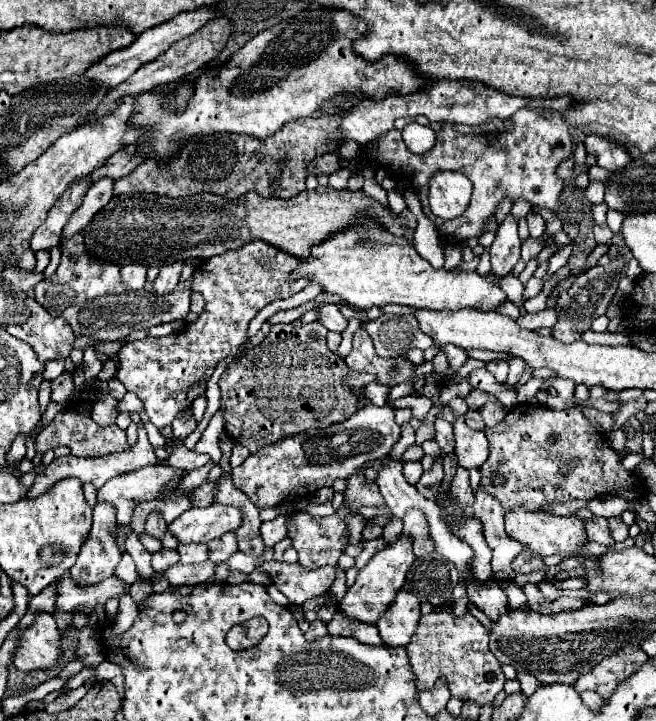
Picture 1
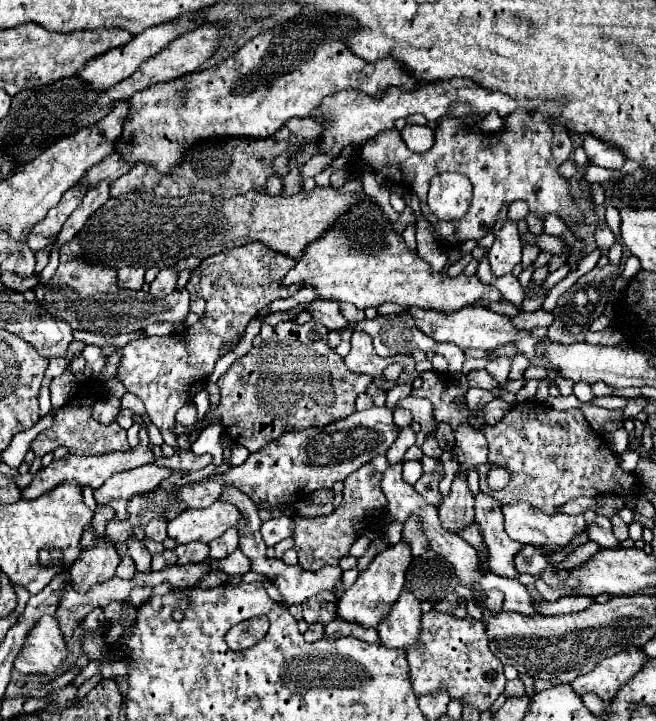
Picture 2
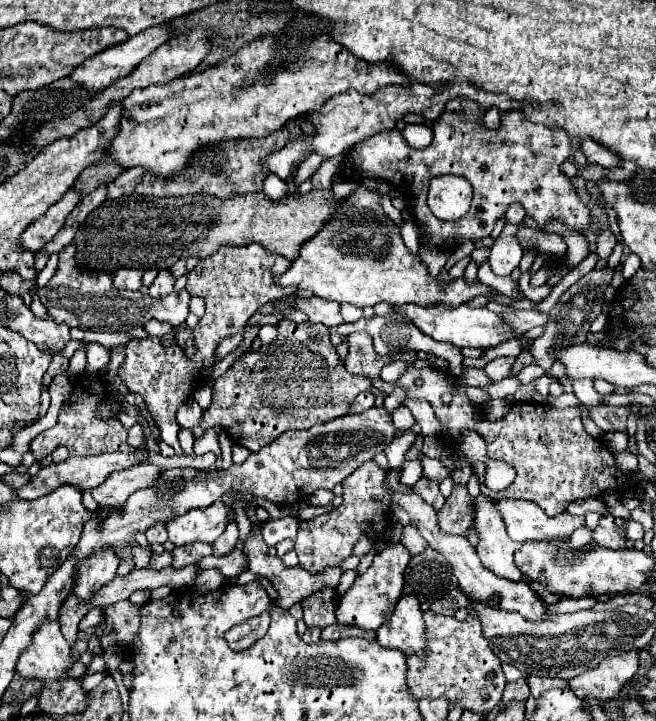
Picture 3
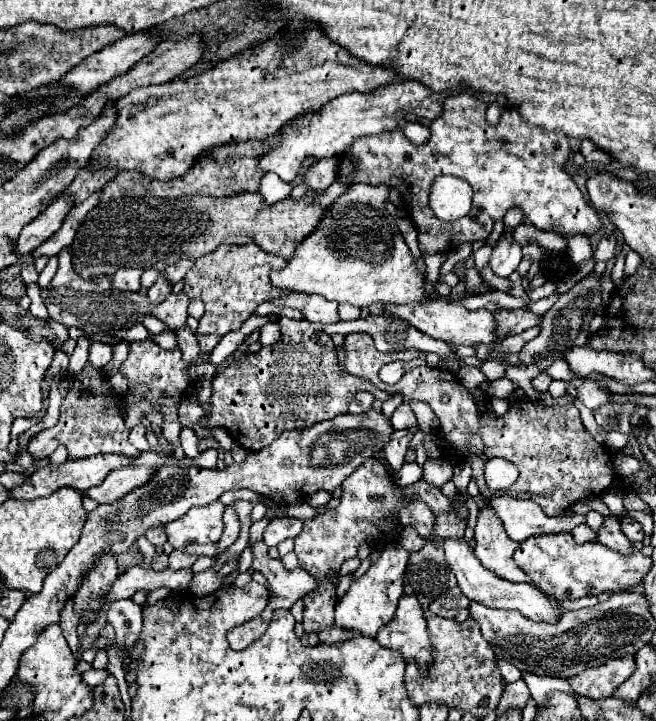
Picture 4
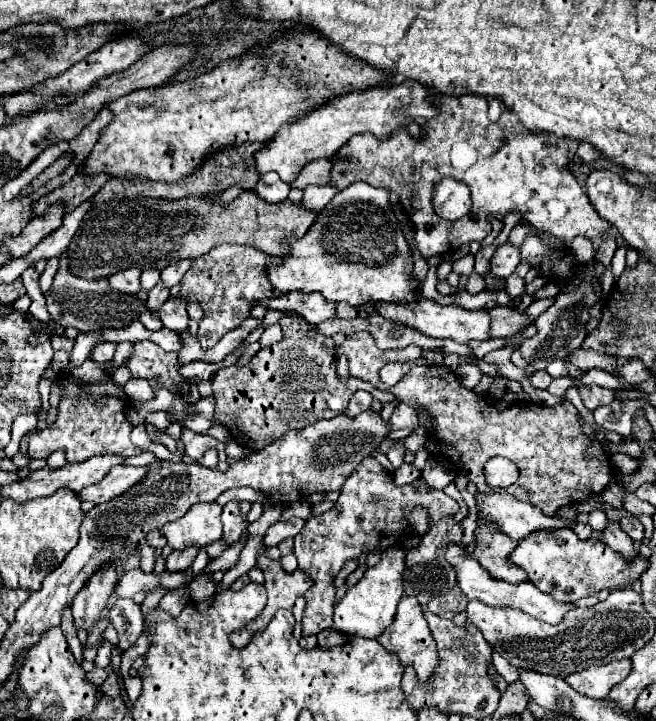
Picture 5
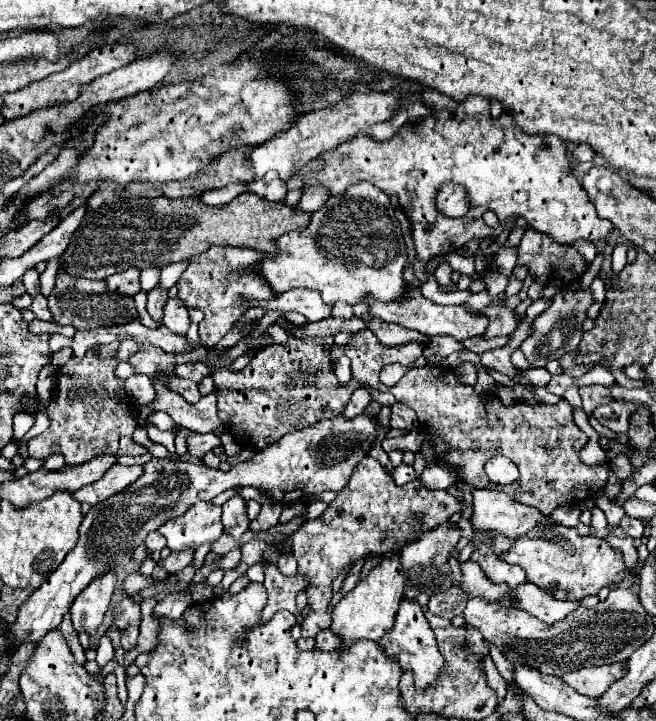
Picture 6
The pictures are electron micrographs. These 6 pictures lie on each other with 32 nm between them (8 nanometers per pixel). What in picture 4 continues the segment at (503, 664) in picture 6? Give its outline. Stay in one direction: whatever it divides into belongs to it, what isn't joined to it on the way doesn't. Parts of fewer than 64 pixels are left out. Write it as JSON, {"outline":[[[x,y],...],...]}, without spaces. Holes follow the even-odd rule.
{"outline":[[[497,658],[497,666],[504,678],[505,683],[512,683],[521,678],[522,673],[505,659]]]}

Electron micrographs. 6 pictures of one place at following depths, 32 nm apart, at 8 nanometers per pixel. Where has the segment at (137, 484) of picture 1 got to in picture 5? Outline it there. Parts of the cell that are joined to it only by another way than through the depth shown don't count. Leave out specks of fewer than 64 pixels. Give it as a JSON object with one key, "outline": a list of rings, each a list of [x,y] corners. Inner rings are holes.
{"outline":[[[118,464],[116,468],[112,468],[112,472],[108,472],[108,476],[104,476],[104,480],[100,480],[100,484],[92,484],[88,488],[84,488],[82,492],[78,492],[80,500],[90,500],[94,504],[100,502],[108,502],[114,496],[124,494],[126,490],[130,490],[136,482],[140,482],[146,474],[146,466],[124,466]]]}

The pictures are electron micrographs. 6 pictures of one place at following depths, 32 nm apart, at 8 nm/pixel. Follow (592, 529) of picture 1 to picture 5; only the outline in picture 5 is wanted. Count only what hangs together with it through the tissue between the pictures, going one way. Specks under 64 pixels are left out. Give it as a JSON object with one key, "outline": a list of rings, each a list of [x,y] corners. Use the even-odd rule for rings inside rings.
{"outline":[[[608,522],[602,540],[604,540],[612,550],[620,552],[628,562],[632,562],[632,560],[638,556],[632,538],[630,538],[622,528],[620,528],[618,522]]]}

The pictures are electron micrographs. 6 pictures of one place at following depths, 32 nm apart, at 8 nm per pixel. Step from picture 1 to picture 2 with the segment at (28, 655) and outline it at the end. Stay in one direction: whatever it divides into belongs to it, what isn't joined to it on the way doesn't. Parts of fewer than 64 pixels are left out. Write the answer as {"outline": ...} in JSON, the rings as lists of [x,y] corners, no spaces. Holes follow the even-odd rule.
{"outline":[[[44,616],[30,632],[28,644],[18,654],[14,668],[20,674],[44,674],[54,676],[66,668],[68,646],[58,628],[56,618]]]}

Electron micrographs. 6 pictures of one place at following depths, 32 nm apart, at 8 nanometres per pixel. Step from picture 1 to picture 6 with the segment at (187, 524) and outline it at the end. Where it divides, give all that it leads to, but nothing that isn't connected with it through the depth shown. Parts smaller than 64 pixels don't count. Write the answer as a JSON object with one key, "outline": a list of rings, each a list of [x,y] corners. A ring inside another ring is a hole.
{"outline":[[[212,502],[194,504],[184,516],[164,522],[158,532],[168,540],[168,548],[172,552],[196,550],[200,544],[220,538],[224,530],[220,514],[222,508]]]}

